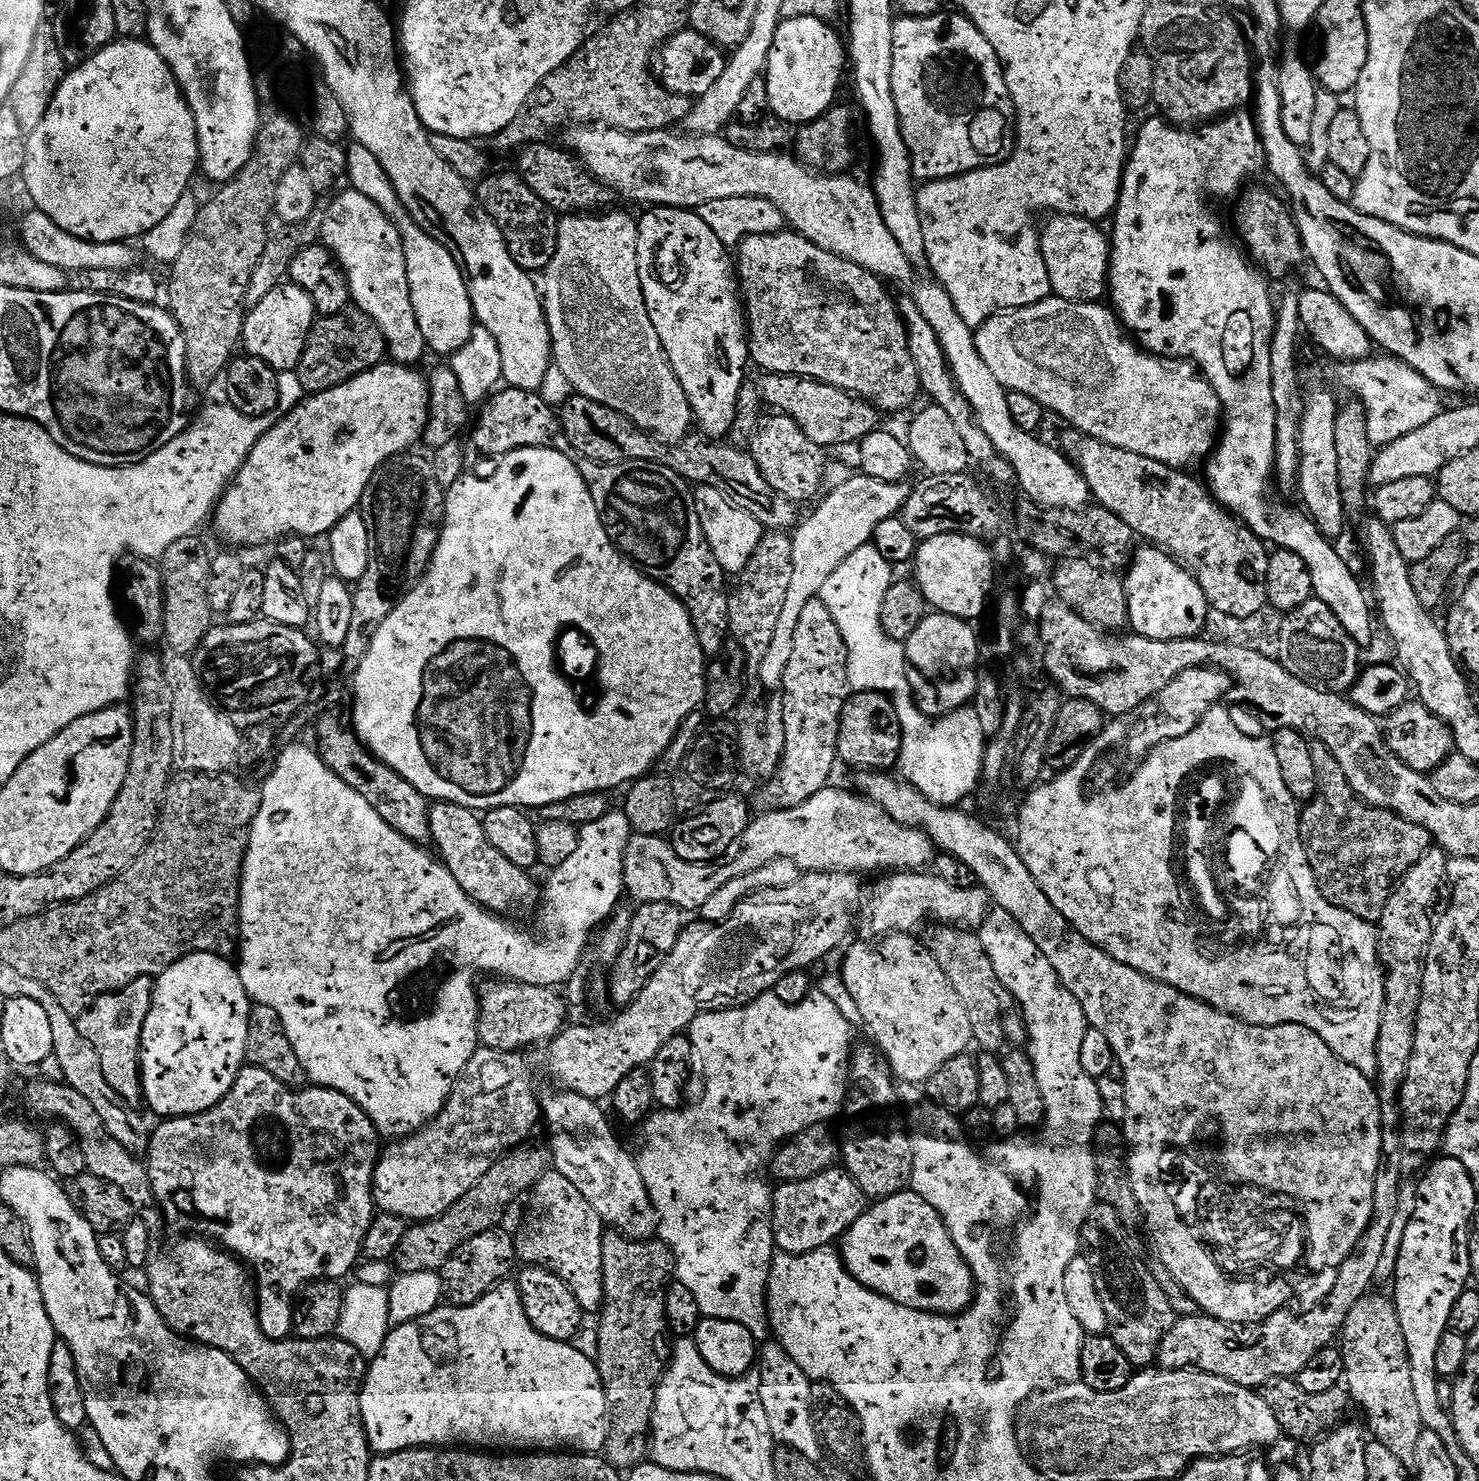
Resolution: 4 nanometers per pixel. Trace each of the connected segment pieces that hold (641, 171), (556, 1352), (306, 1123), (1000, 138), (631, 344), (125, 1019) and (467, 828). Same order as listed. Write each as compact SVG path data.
M599 123L586 124L576 126L567 133L568 140L572 143L571 151L574 153L575 159L579 160L597 180L604 181L613 193L625 196L628 200L637 200L643 206L663 206L666 208L686 208L689 210L697 210L704 203L717 202L719 199L734 198L735 196L753 196L756 199L768 199L783 214L789 229L795 230L800 235L806 237L810 242L817 244L822 250L832 252L835 256L840 256L843 260L854 262L858 266L862 266L868 272L874 273L885 282L896 284L908 284L914 275L912 264L906 258L906 254L902 254L902 246L898 246L898 242L894 242L894 234L890 234L890 230L886 230L886 222L880 213L880 207L876 201L876 193L871 187L868 188L864 184L859 184L856 180L851 180L848 174L821 174L819 171L813 170L807 164L796 159L793 155L777 154L774 152L747 152L746 150L738 150L738 146L734 146L725 140L723 135L705 136L703 134L683 134L679 136L679 131L665 130L663 132L622 132L618 128L609 128L601 126Z
M512 1282L498 1285L491 1292L487 1292L481 1300L465 1308L441 1306L414 1322L397 1324L389 1331L386 1342L375 1360L367 1365L364 1387L360 1390L362 1422L368 1435L368 1444L376 1454L404 1452L407 1448L429 1446L467 1446L472 1450L495 1450L500 1454L556 1454L561 1450L568 1454L603 1453L610 1423L606 1390L602 1386L595 1359L589 1353L587 1356L586 1353L579 1352L574 1345L572 1342L551 1340L538 1330L534 1330L530 1318L526 1318L519 1287Z
M245 1066L240 1069L234 1086L210 1110L199 1112L196 1116L174 1116L164 1118L160 1124L151 1129L148 1137L146 1167L152 1183L152 1194L155 1207L158 1209L163 1223L168 1224L176 1234L191 1234L196 1238L211 1240L213 1244L229 1251L239 1258L250 1269L254 1277L254 1305L256 1317L260 1323L262 1334L268 1340L286 1340L293 1335L292 1310L293 1298L300 1295L309 1284L316 1280L343 1281L343 1276L357 1267L364 1251L364 1239L372 1225L374 1201L372 1198L372 1179L376 1173L376 1162L380 1159L382 1140L376 1127L370 1122L366 1113L346 1094L338 1090L305 1086L299 1090L287 1088L278 1078L266 1074L266 1070Z
M963 14L956 16L900 16L894 26L894 71L892 71L892 86L894 86L894 106L898 106L898 118L902 122L902 138L906 138L908 153L912 159L912 174L917 181L931 182L948 180L951 176L964 176L967 172L977 172L979 168L990 168L1005 159L1016 146L1016 107L1008 93L1004 81L1004 68L1000 64L998 54L984 35L973 26L971 20Z
M608 210L603 214L568 214L559 221L556 230L554 258L542 273L542 279L544 279L544 284L542 280L544 317L548 319L554 366L558 370L562 370L562 374L566 374L575 395L590 398L590 402L602 402L602 406L630 418L643 432L651 432L653 436L665 442L679 442L689 435L690 429L693 427L692 407L686 398L686 390L682 390L682 382L678 382L678 378L670 366L666 350L658 338L658 330L654 330L654 322L650 322L650 314L646 310L646 298L642 294L642 278L638 270L637 221L631 220L624 212L612 211Z
M143 976L130 982L130 986L122 990L100 996L82 1015L76 1017L78 1030L82 1030L82 1038L86 1038L86 1042L90 1042L90 1046L94 1046L94 1051L98 1053L106 1082L110 1082L110 1087L117 1092L118 1098L122 1098L135 1109L141 1107L144 1099L144 1083L140 1077L140 1047L142 1030L150 1014L155 989L153 977Z
M436 802L428 809L431 843L436 844L438 859L462 886L462 890L485 912L507 913L508 904L532 904L538 900L538 884L532 881L531 871L514 866L490 842L486 842L484 821L473 809L457 804Z

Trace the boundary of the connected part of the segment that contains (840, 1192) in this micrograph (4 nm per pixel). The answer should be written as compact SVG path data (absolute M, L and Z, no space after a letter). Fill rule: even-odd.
M836 1166L814 1178L806 1178L806 1182L780 1184L772 1192L771 1202L775 1247L781 1253L789 1256L805 1256L808 1252L835 1245L844 1233L850 1230L850 1226L854 1226L854 1222L858 1222L858 1218L864 1213L865 1207L866 1197L862 1194L858 1182L854 1182L854 1178L847 1170L841 1170Z

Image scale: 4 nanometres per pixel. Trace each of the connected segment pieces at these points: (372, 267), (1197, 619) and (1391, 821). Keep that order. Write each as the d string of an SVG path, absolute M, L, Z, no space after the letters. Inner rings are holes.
M345 190L329 206L324 225L318 228L318 236L348 279L351 303L368 315L384 335L388 344L387 355L398 364L419 365L419 360L426 356L426 345L410 298L404 243L390 217L370 202L370 198Z
M1140 546L1131 557L1132 565L1124 580L1128 595L1128 622L1131 631L1138 636L1155 640L1194 638L1203 633L1208 624L1210 609L1202 586L1195 576L1177 562L1173 556L1155 546Z
M1312 740L1310 754L1314 757L1314 778L1318 778L1318 786L1314 798L1303 805L1300 813L1300 840L1309 858L1310 870L1320 887L1320 893L1331 904L1354 914L1369 922L1378 922L1382 918L1382 910L1386 910L1386 902L1396 889L1400 879L1406 875L1434 847L1430 830L1394 814L1390 810L1375 808L1365 804L1357 796L1356 791L1348 785L1346 774L1342 774L1342 766L1338 766L1338 758L1322 746L1322 742Z

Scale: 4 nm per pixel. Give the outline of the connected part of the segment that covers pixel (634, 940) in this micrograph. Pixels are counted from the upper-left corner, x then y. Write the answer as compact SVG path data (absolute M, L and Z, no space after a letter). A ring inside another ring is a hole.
M666 902L641 904L633 911L630 934L607 977L611 1002L620 1004L616 1006L631 1004L634 997L644 989L646 982L650 982L650 978L658 970L658 966L662 966L662 962L666 962L670 950L674 950L680 932L686 927L684 916L685 913L678 906Z

